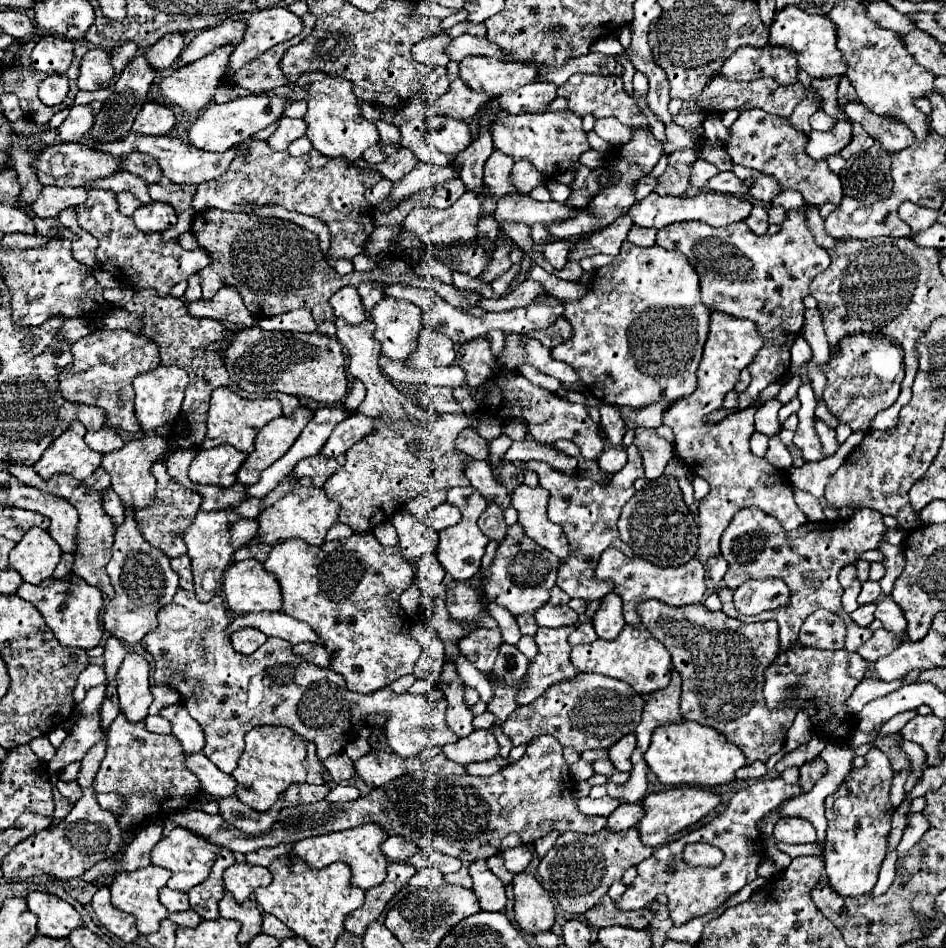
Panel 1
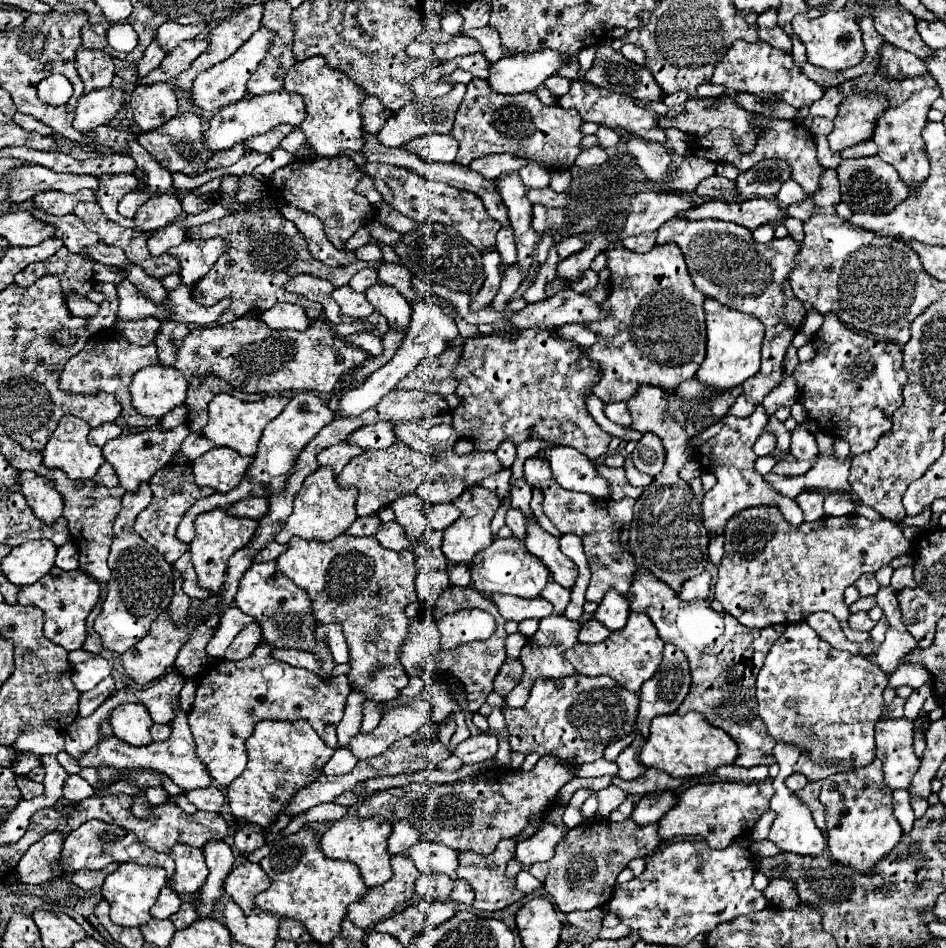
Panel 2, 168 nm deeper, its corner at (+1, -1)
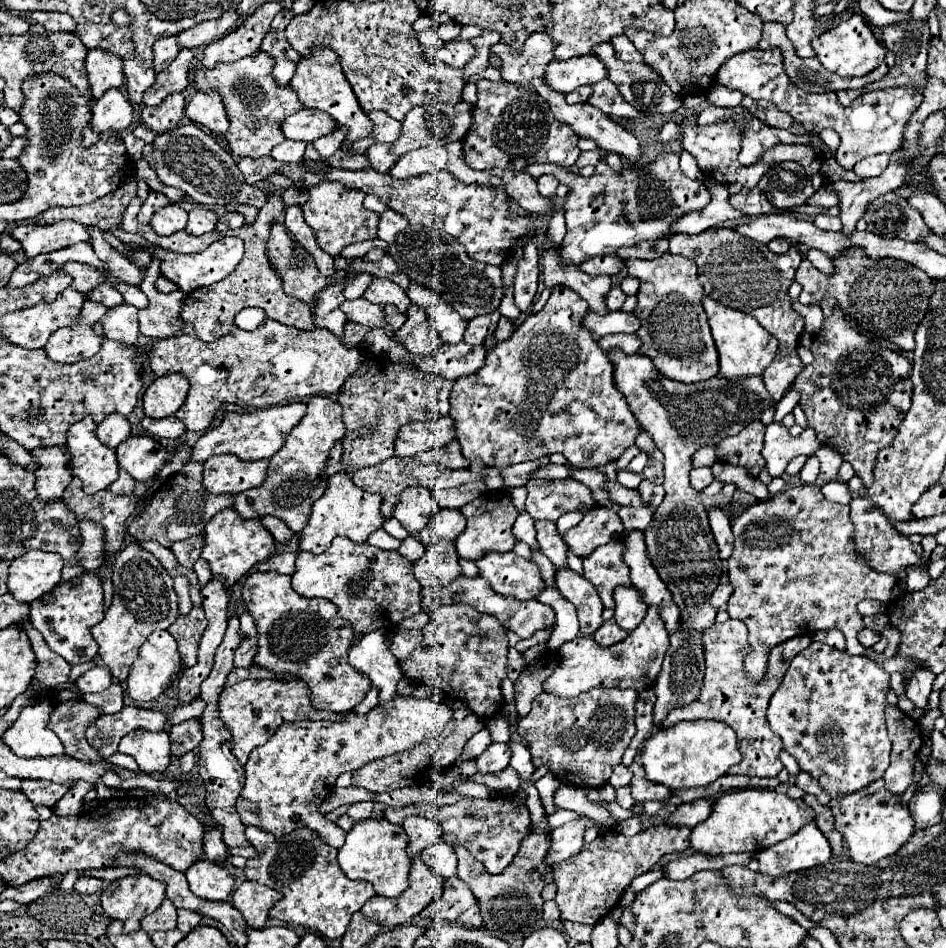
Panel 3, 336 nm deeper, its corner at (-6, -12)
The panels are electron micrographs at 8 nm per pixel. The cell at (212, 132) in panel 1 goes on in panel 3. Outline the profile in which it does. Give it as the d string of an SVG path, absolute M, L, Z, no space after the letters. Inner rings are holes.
M303 108L297 114L285 118L281 122L281 128L283 128L285 138L289 138L289 140L313 142L313 140L329 134L335 128L335 120L321 110Z

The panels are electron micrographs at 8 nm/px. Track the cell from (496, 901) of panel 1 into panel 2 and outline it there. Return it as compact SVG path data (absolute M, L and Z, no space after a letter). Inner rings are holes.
M508 839L508 841L502 841L500 845L497 845L496 851L492 855L476 855L476 853L470 853L470 851L460 851L458 853L458 877L468 881L468 885L474 889L476 893L476 899L472 903L472 907L480 913L490 913L490 911L500 911L500 909L506 909L508 905L520 901L524 897L522 891L516 889L516 881L510 881L506 877L506 865L508 861L514 857L514 841Z

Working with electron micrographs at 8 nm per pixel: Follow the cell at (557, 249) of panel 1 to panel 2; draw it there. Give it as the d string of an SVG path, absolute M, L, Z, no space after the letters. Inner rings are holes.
M568 237L566 241L560 241L560 243L556 245L558 255L560 255L562 259L566 259L566 257L578 253L578 251L582 251L584 247L586 247L586 241L580 239L580 237Z

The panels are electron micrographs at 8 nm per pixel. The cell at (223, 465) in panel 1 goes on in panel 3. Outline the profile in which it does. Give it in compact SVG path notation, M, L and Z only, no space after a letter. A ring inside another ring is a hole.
M233 454L213 456L203 466L203 486L211 494L239 494L265 480L269 460L243 462Z

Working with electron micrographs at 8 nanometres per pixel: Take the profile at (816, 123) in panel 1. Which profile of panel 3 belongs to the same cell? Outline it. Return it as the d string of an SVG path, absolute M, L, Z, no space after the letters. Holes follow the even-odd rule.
M825 128L819 136L821 136L821 140L829 146L829 150L831 150L831 152L835 152L835 150L837 150L837 146L839 146L839 134L837 134L833 128Z

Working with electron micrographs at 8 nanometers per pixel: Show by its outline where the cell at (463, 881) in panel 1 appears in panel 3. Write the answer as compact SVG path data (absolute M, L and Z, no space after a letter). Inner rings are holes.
M475 904L473 908L465 910L461 916L459 916L459 922L467 928L481 928L483 922L481 922L481 914L479 914L479 906Z

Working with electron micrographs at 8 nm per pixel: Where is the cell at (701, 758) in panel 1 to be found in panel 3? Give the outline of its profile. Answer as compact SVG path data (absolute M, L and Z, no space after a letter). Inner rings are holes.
M717 720L677 722L671 728L657 730L643 746L641 762L645 776L651 782L665 784L667 788L697 788L707 786L727 774L727 770L741 762L741 752L735 740L735 732Z

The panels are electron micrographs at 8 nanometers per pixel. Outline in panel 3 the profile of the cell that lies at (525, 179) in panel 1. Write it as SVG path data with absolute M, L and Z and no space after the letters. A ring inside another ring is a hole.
M541 176L537 178L537 190L541 196L555 196L555 188L559 186L557 178L553 176Z

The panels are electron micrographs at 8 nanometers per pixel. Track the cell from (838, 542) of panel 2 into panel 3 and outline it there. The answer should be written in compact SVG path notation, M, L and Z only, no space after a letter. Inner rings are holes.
M799 484L775 494L769 500L749 506L731 522L731 528L735 548L727 560L727 576L729 584L733 584L733 596L729 598L727 612L731 618L741 620L749 628L751 652L745 658L745 674L749 680L759 682L763 678L763 662L773 646L793 636L811 636L817 630L837 628L845 634L849 654L865 654L865 646L861 646L857 640L859 630L863 630L863 616L855 610L855 606L865 598L889 602L891 588L897 580L893 580L889 574L873 572L865 560L857 560L857 552L853 552L853 522L849 520L847 506L825 500L821 486L817 484Z

